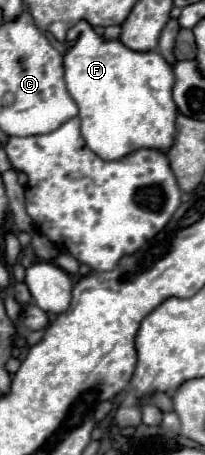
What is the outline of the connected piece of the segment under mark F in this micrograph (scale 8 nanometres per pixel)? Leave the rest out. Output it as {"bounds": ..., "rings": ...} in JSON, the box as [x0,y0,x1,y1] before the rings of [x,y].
{"bounds":[65,20,177,162],"rings":[[[81,20],[77,26],[73,26],[67,34],[67,40],[75,40],[75,46],[67,50],[65,54],[65,82],[67,90],[73,96],[75,104],[79,106],[79,118],[81,118],[81,134],[85,144],[99,154],[99,158],[107,162],[115,162],[119,158],[125,158],[127,154],[151,148],[167,154],[173,142],[175,134],[175,118],[177,108],[171,98],[171,90],[175,84],[175,76],[171,66],[165,62],[165,58],[159,52],[133,52],[125,48],[119,40],[107,42],[103,36],[95,34],[95,30]]]}

